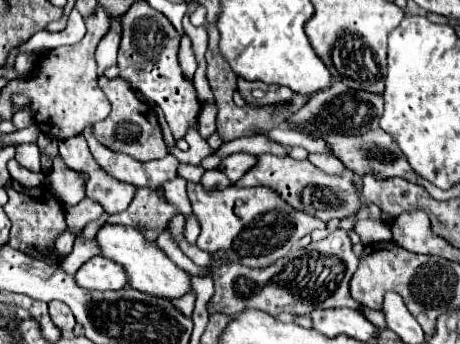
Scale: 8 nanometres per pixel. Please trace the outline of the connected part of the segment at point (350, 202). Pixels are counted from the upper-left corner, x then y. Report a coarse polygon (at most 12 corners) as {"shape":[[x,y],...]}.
{"shape":[[260,155],[234,185],[274,189],[330,221],[360,211],[350,175]]}

